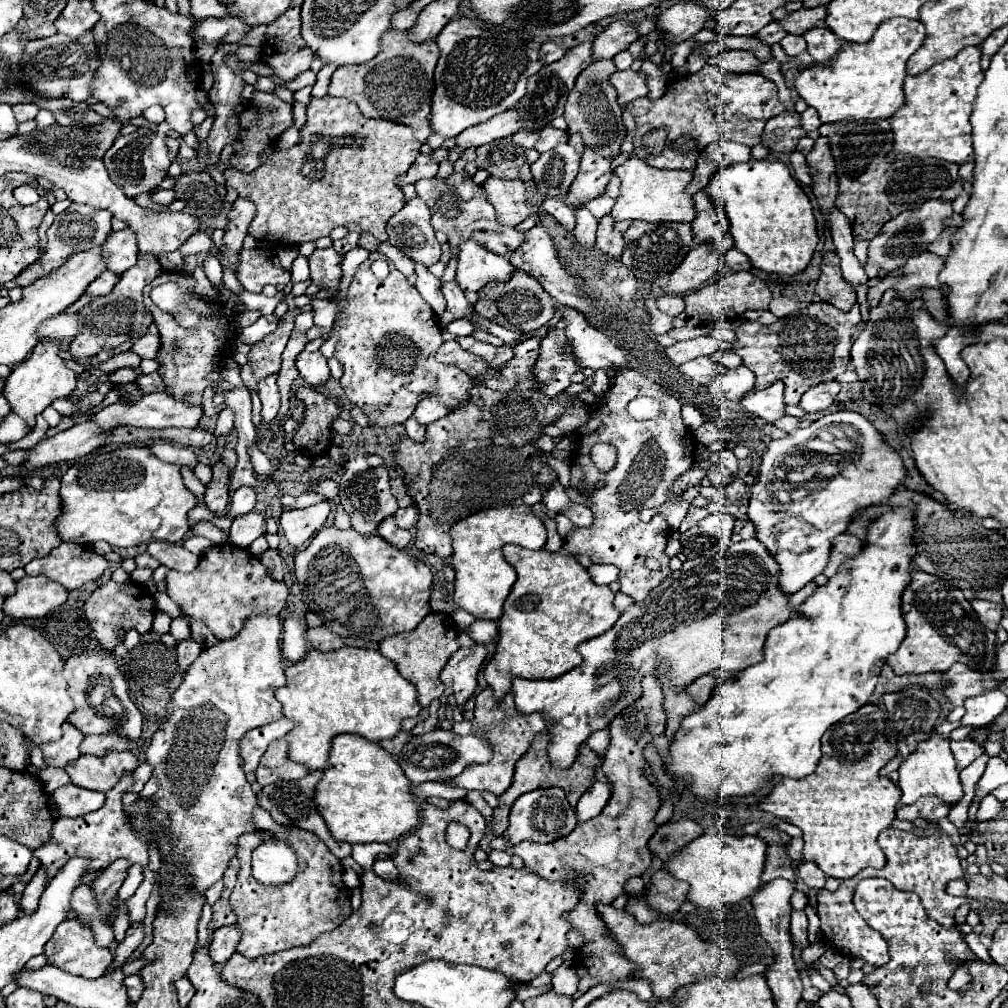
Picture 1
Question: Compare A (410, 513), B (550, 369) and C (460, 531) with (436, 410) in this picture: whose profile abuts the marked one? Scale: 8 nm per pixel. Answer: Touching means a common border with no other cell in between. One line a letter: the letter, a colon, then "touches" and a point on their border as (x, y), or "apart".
A: apart
B: apart
C: apart

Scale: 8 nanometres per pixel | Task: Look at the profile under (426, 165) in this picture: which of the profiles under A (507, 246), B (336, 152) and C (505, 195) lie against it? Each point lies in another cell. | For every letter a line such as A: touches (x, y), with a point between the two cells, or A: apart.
A: touches (424, 177)
B: touches (406, 170)
C: apart

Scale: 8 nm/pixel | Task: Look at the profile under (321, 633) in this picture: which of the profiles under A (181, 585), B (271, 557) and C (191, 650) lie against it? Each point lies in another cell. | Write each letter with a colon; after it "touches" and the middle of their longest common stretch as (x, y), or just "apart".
A: apart
B: apart
C: apart

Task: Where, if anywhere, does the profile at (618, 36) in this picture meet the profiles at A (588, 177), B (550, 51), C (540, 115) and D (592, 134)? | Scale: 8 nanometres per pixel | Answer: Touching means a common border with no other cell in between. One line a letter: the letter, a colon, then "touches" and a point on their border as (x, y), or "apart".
A: apart
B: apart
C: touches (592, 49)
D: touches (603, 58)

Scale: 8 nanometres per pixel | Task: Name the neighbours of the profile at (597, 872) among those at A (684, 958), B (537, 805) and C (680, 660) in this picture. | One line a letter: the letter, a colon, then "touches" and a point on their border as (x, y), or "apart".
A: touches (613, 939)
B: touches (545, 842)
C: touches (634, 700)

